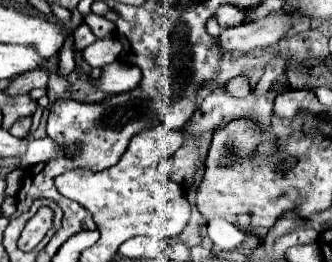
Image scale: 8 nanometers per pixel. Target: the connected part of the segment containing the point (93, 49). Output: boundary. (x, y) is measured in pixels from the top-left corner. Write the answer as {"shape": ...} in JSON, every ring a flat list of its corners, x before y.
{"shape":[[100,38,96,40,94,44,90,44,86,50,84,50,84,60,92,66,92,68,102,68,110,62,108,56,112,56,112,62,118,60,122,52,122,44,114,38]]}

